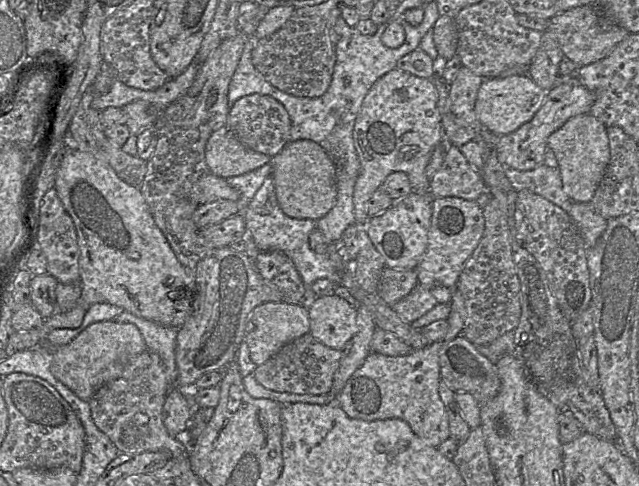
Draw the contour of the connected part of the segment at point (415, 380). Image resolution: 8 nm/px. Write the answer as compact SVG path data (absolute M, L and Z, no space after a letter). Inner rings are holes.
M453 289L448 330L442 341L411 350L402 356L387 356L370 352L363 364L350 377L336 397L336 403L352 418L365 421L389 418L402 419L425 443L438 447L450 437L449 421L438 388L441 380L439 353L444 344L462 334L466 308L462 294Z

